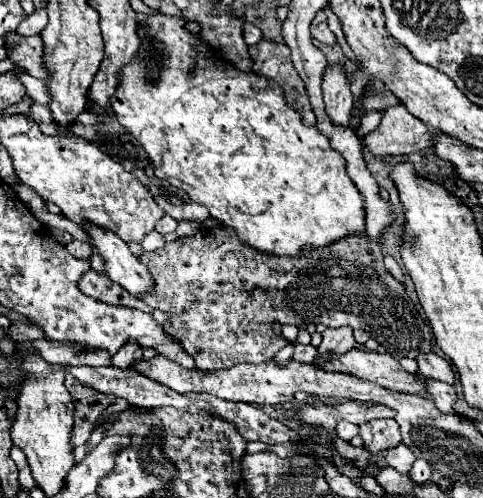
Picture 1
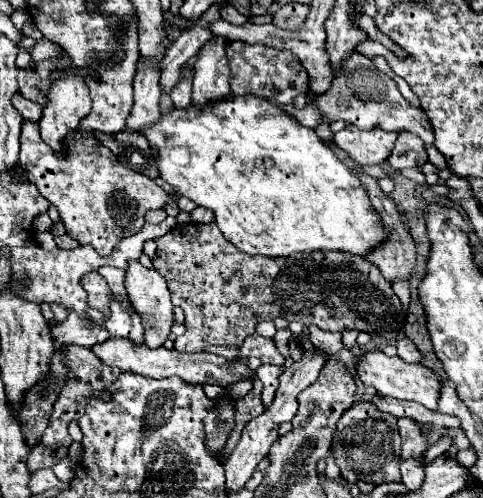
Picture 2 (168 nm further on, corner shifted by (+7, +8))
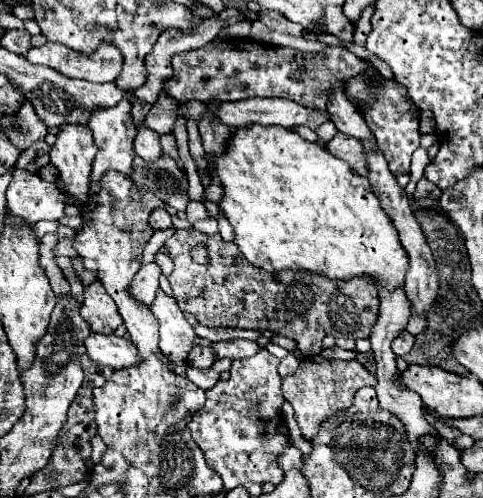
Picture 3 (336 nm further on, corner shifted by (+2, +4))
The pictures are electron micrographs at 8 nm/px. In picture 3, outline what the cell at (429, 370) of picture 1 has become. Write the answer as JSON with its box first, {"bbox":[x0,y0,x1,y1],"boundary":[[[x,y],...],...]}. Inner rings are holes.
{"bbox":[393,332,415,356],"boundary":[[[403,332],[403,334],[399,334],[395,340],[393,340],[393,352],[397,354],[397,356],[405,356],[411,348],[413,348],[413,342],[415,342],[415,338],[409,334],[409,332]]]}

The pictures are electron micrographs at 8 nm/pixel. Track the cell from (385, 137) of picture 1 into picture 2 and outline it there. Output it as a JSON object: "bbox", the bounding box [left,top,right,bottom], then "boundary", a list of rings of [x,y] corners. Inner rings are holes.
{"bbox":[334,124,394,166],"boundary":[[[348,124],[344,130],[334,134],[334,144],[348,152],[350,158],[360,166],[384,162],[388,152],[392,152],[394,142],[394,132],[384,132],[382,128],[358,130],[354,124]]]}

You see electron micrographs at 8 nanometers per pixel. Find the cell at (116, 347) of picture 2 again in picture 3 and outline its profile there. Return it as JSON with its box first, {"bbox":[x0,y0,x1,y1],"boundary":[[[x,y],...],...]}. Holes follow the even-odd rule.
{"bbox":[85,334,141,370],"boundary":[[[89,334],[85,340],[87,354],[93,362],[101,366],[111,366],[115,370],[129,368],[133,364],[141,364],[141,356],[135,344],[127,338],[119,338],[115,334]]]}

